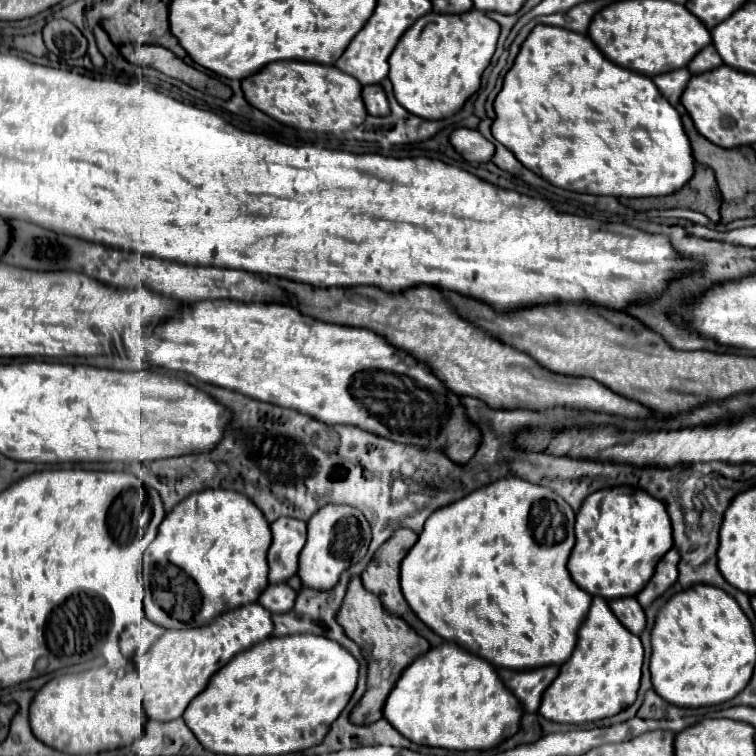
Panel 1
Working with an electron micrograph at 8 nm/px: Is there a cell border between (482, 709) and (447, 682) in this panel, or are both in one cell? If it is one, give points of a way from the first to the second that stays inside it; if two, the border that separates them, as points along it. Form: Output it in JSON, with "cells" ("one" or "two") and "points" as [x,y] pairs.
{"cells":"one","points":[[474,716],[460,690]]}

